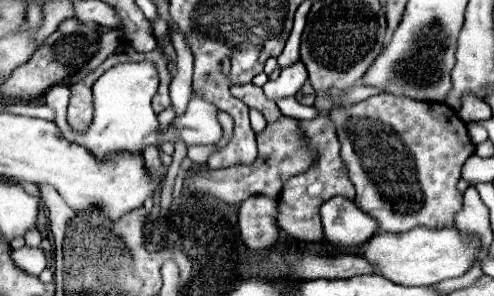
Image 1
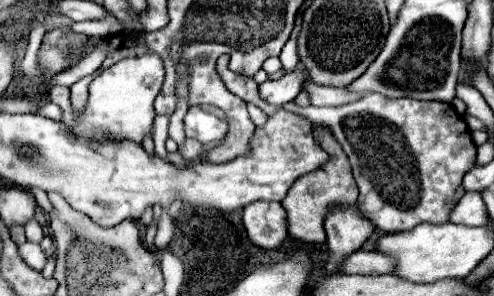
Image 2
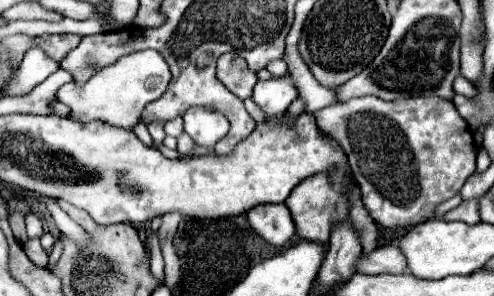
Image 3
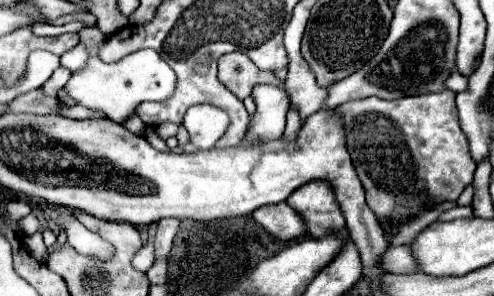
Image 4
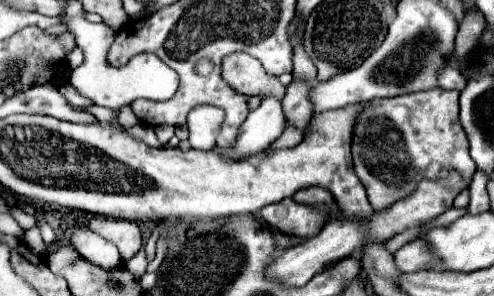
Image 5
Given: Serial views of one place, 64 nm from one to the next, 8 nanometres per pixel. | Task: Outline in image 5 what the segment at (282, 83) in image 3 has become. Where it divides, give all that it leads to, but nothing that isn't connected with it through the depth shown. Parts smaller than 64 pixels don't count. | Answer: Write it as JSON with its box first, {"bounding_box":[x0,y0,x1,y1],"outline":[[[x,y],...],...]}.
{"bounding_box":[232,96,284,156],"outline":[[[262,96],[260,106],[248,114],[246,122],[240,128],[232,156],[256,154],[268,148],[284,130],[284,110],[282,102],[274,96]]]}

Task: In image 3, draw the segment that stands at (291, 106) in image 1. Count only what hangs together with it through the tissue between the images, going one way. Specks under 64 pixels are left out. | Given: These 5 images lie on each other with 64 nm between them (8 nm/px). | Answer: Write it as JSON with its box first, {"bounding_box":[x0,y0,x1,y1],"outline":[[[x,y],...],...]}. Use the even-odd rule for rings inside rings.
{"bounding_box":[312,96,476,230],"outline":[[[378,96],[352,98],[348,102],[338,102],[320,112],[312,112],[316,124],[322,132],[330,134],[346,152],[352,176],[362,192],[362,204],[372,216],[372,220],[388,230],[410,228],[420,222],[436,218],[434,212],[438,204],[450,200],[460,192],[466,178],[476,170],[476,144],[466,120],[456,112],[452,100],[442,100],[438,96],[418,96],[400,100],[380,100]],[[352,116],[352,148],[350,148],[350,124]]]}

